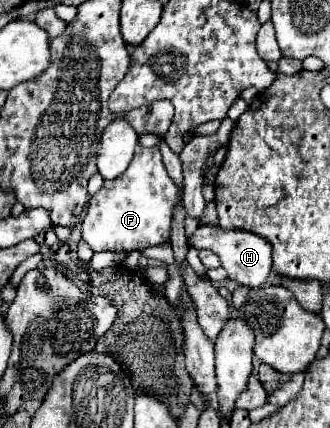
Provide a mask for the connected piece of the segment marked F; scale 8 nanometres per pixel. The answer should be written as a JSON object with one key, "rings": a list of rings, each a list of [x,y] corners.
{"rings":[[[138,145],[128,169],[120,177],[112,181],[104,181],[102,189],[90,197],[88,211],[82,221],[82,237],[94,251],[136,251],[136,249],[160,245],[170,239],[170,223],[178,199],[180,199],[180,191],[176,189],[174,181],[166,173],[160,149],[158,147],[146,149]]]}

